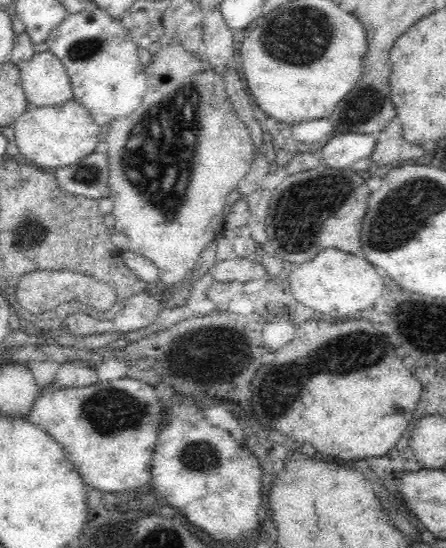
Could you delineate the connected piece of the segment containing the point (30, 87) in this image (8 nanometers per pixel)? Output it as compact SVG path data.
M49 50L17 64L22 86L31 107L62 105L73 99L72 85L64 64Z

